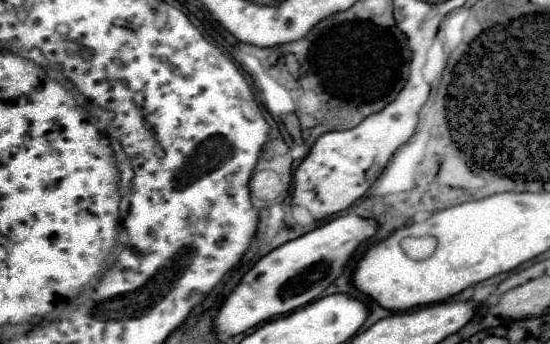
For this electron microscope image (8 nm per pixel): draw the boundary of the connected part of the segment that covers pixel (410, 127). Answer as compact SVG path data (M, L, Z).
M408 80L406 88L382 112L368 116L356 128L322 134L294 172L292 206L304 206L314 220L328 218L356 202L380 176L394 150L414 134L418 112L428 98L426 80Z

